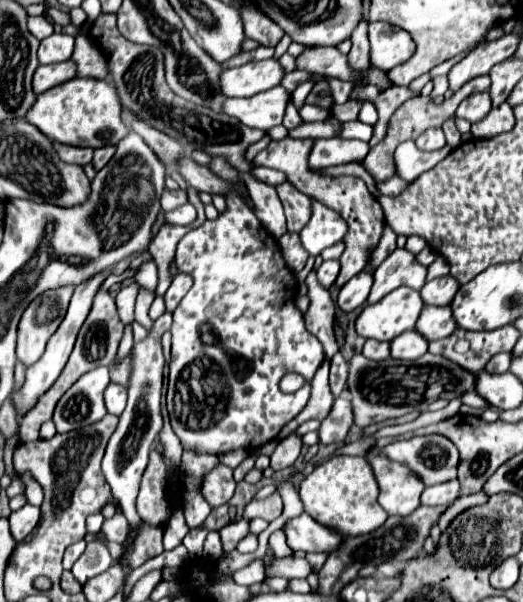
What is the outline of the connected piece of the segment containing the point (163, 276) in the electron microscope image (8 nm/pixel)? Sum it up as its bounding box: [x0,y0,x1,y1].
[149,226,191,295]

